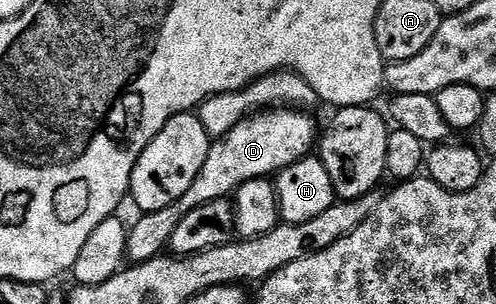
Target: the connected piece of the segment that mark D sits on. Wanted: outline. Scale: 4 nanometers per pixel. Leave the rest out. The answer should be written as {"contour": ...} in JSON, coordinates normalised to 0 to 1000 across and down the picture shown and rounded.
{"contour":[[[546,355],[502,378],[450,451],[435,457],[419,493],[409,563],[393,586],[377,632],[353,668],[313,701],[290,701],[274,737],[262,747],[258,829],[262,865],[300,862],[319,845],[337,813],[353,750],[379,701],[429,655],[464,648],[498,592],[548,582],[603,523],[625,510],[629,474],[639,461],[633,395],[613,365],[595,355]]]}

